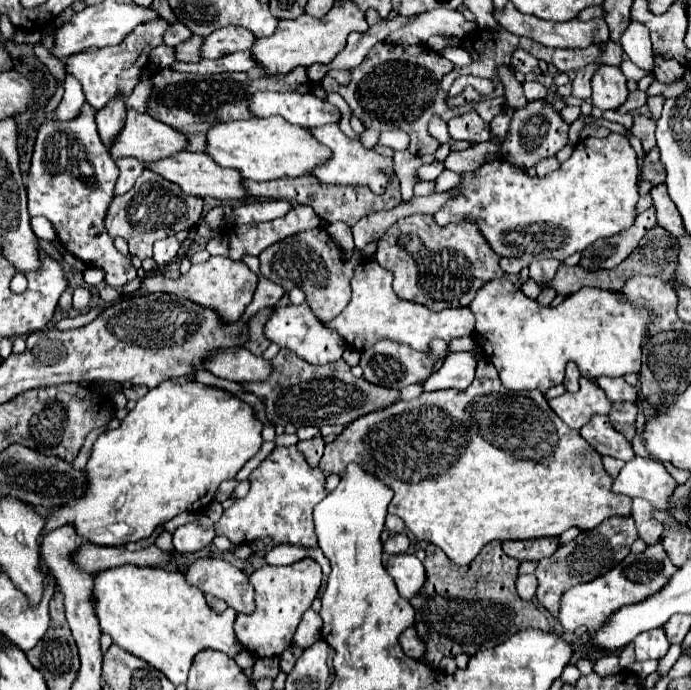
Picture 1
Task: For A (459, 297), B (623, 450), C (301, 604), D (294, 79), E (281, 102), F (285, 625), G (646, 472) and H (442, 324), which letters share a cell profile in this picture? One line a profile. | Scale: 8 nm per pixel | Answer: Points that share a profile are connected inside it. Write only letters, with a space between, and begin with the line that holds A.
A
B
C F
D
E
G
H

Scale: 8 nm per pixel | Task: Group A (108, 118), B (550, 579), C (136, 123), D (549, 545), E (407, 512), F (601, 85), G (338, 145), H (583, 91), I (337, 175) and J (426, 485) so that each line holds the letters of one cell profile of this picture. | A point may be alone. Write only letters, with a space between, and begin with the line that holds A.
A
B
C
D
E J
F
G I
H

